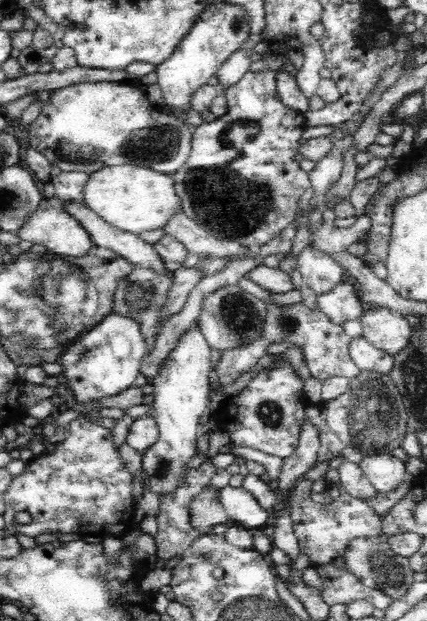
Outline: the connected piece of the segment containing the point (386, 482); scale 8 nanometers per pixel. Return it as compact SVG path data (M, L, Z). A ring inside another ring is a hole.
M389 451L369 454L359 465L378 493L394 492L409 481L407 464Z

